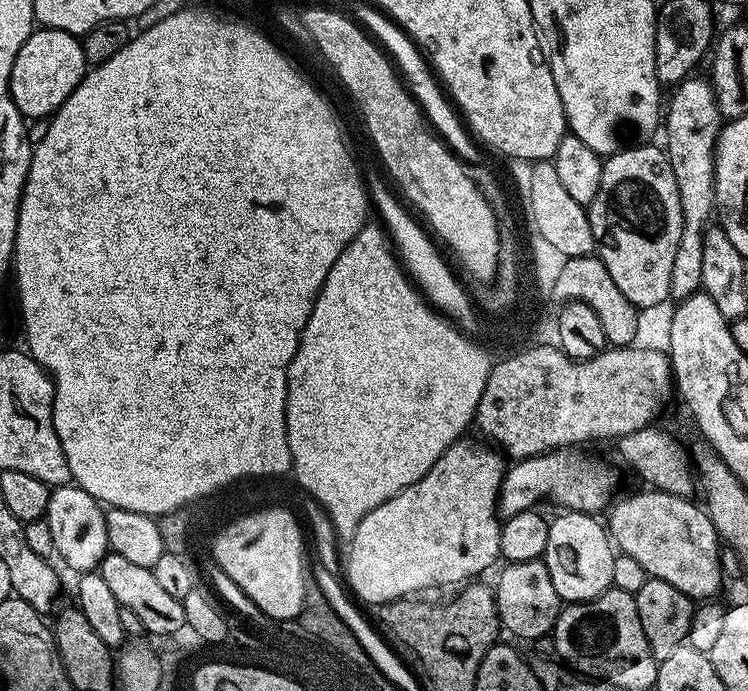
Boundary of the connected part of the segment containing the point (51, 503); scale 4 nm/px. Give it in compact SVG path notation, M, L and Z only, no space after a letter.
M75 483L53 487L48 498L47 521L50 535L54 537L55 555L61 556L76 574L90 572L100 567L100 561L108 555L108 527L104 521L105 509L99 500L82 490Z

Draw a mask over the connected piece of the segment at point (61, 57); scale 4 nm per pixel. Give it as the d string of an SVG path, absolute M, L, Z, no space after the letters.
M37 27L22 42L22 50L18 50L18 58L14 58L14 66L10 70L10 82L8 83L8 94L18 106L21 116L51 117L63 106L66 98L70 98L72 91L80 85L86 71L84 59L84 46L77 37L70 32L63 32L57 28Z

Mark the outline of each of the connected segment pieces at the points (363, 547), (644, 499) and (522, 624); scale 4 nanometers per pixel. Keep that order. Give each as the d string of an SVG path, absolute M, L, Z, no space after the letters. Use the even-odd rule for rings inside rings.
M464 443L450 445L440 455L438 462L430 466L426 475L414 482L414 486L406 486L406 490L382 502L382 506L370 510L370 514L358 522L354 538L346 544L348 561L344 564L344 572L348 575L347 587L360 604L379 606L389 604L392 600L415 597L412 596L415 592L424 592L427 588L444 588L447 584L463 585L475 581L479 572L486 571L495 560L501 559L502 520L498 515L498 501L506 471L505 457L487 443Z
M643 490L637 496L628 496L625 500L617 499L611 505L610 513L612 517L606 520L610 535L615 547L623 555L635 558L642 566L642 570L648 572L653 580L670 582L674 590L686 594L693 601L704 602L720 588L720 576L722 569L720 566L720 554L722 551L722 541L720 535L716 533L716 527L712 524L707 511L699 503L691 504L691 499L674 494L666 494L655 490Z
M543 559L517 564L505 563L500 577L494 583L496 614L499 623L520 640L535 642L539 636L549 635L555 629L556 619L562 611L562 601L554 582L550 582L550 570L546 570Z

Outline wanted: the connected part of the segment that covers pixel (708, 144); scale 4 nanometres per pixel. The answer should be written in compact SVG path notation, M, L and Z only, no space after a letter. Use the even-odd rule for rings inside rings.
M689 78L683 80L682 83L675 85L674 91L676 92L672 96L672 101L667 101L666 104L666 128L668 124L668 144L666 143L666 151L668 153L668 161L670 166L674 170L674 178L678 182L678 198L680 199L680 205L682 206L682 218L684 219L684 225L682 226L682 238L678 242L678 251L674 254L674 266L670 270L670 290L668 291L669 297L673 301L679 302L690 298L695 292L701 291L700 283L702 282L702 242L704 241L704 233L709 227L710 221L713 219L714 209L716 208L716 139L720 137L720 129L722 127L722 117L720 111L716 108L716 95L712 93L711 83L707 79L696 80L697 78Z

